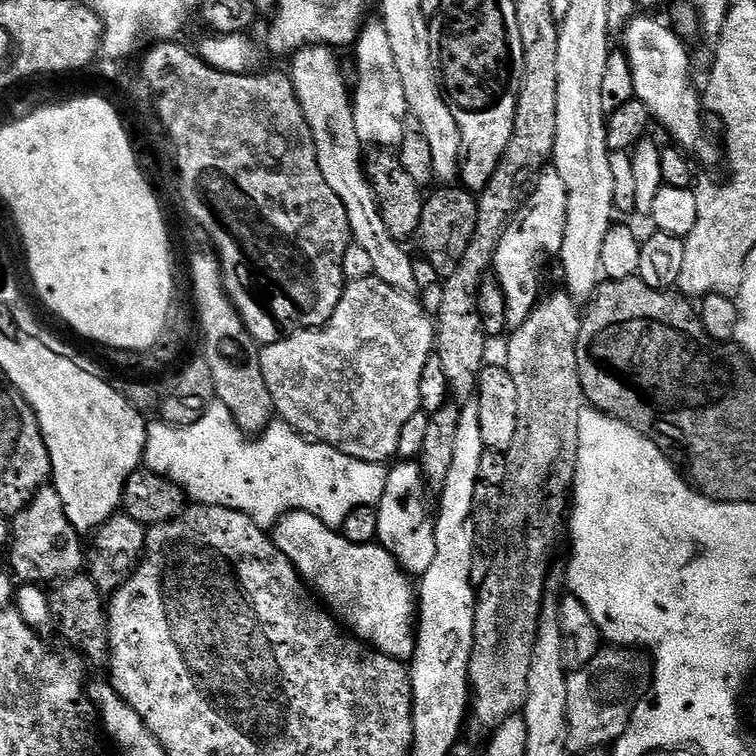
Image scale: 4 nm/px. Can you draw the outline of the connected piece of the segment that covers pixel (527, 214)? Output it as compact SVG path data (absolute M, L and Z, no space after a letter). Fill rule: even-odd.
M555 166L540 173L524 207L508 221L498 250L492 259L492 268L506 294L506 318L509 329L520 328L536 309L541 299L540 271L548 256L559 257L562 238L566 238L566 182Z

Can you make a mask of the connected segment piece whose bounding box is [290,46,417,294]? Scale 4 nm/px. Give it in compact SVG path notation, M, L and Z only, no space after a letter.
M327 46L300 49L290 60L292 85L316 143L322 176L326 178L326 182L330 182L330 190L334 190L334 194L342 198L342 206L346 206L354 243L370 254L374 274L378 279L401 292L412 294L417 291L412 264L414 260L412 256L408 257L408 252L404 249L407 247L393 238L390 230L386 230L386 222L366 175L365 161L360 161L362 145L354 126L350 84L349 81L348 84L344 81L344 72L340 69L340 60L336 56L339 55Z

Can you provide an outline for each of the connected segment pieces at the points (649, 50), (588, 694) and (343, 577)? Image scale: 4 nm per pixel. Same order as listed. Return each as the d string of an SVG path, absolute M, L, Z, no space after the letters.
M640 14L636 19L624 29L622 39L623 51L628 57L632 73L634 74L634 90L636 91L635 99L642 101L647 106L649 113L673 136L675 143L679 145L683 151L694 154L695 159L701 160L704 164L721 163L722 148L719 143L716 144L712 140L704 137L704 116L702 111L702 100L699 95L692 93L692 76L688 73L688 52L684 49L685 41L677 36L675 31L667 23L659 24L656 20L651 20L651 15Z
M615 646L601 647L600 653L586 666L575 669L568 677L568 693L566 706L568 707L568 752L582 754L586 750L595 748L607 749L616 743L626 730L632 717L632 711L640 700L649 695L654 684L654 668L647 655L631 648L617 648Z
M309 512L281 516L270 535L290 558L301 580L314 589L315 595L343 621L351 635L390 658L411 661L416 652L418 592L408 573L385 548L376 542L350 542Z

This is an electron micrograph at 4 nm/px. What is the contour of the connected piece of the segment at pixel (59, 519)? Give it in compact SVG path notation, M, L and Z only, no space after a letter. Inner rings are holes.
M45 486L22 511L15 513L12 520L12 568L17 581L26 584L52 586L70 576L75 576L85 567L86 548L80 545L81 533L66 518L62 498L55 488Z

